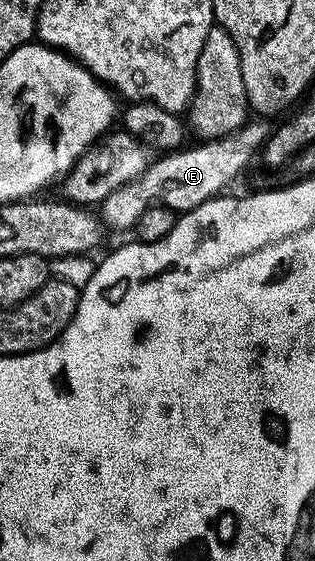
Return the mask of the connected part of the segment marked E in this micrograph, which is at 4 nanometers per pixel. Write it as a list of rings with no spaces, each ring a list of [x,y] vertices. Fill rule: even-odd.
[[[247,121],[231,135],[199,142],[199,147],[186,145],[155,158],[145,173],[136,177],[136,181],[128,181],[128,185],[120,185],[116,193],[108,193],[100,205],[103,224],[109,230],[111,227],[114,231],[129,232],[136,221],[140,221],[140,213],[149,207],[167,207],[185,213],[204,205],[204,201],[221,196],[225,192],[222,190],[256,159],[271,135],[272,127],[266,124],[269,122],[258,122],[262,123]]]

